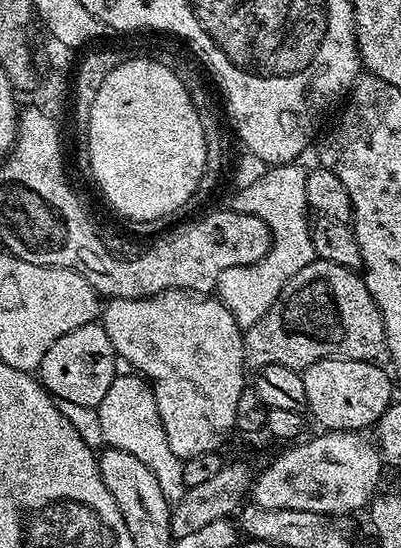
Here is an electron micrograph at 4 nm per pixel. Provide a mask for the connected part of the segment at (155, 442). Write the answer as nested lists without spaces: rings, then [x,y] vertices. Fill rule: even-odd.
[[[118,375],[111,383],[107,395],[95,406],[99,415],[99,423],[103,426],[105,445],[111,449],[127,451],[127,455],[135,455],[139,463],[144,463],[155,475],[155,480],[163,491],[163,495],[171,503],[176,503],[186,491],[183,469],[184,460],[171,451],[167,444],[167,433],[163,431],[163,419],[159,419],[159,407],[155,403],[152,384],[144,376]]]

